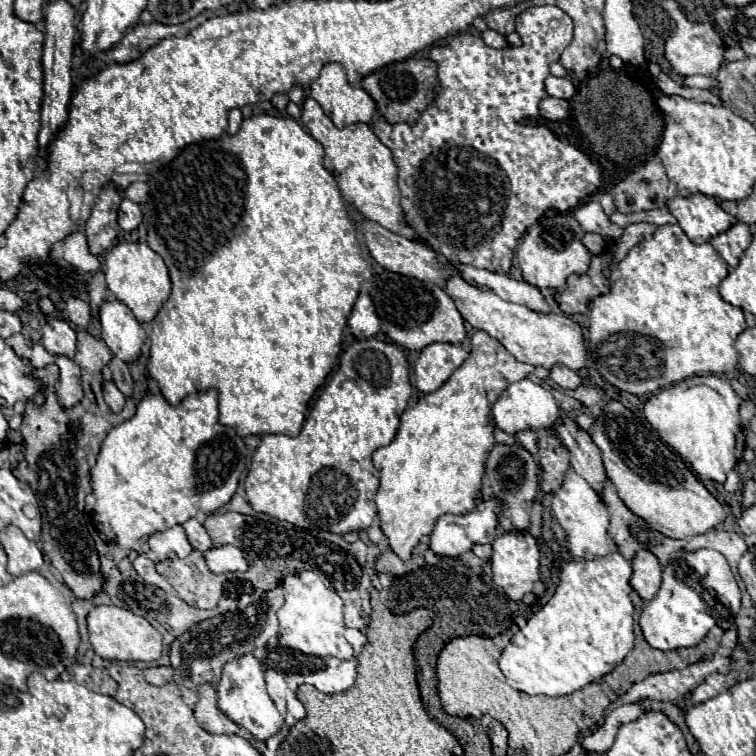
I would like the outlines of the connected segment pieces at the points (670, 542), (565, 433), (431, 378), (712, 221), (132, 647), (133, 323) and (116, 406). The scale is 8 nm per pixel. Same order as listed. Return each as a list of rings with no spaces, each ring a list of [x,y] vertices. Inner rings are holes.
[[[611,481],[605,483],[605,491],[603,491],[603,501],[609,509],[611,515],[611,523],[609,523],[609,535],[615,539],[619,553],[631,561],[633,555],[639,549],[647,549],[651,551],[659,563],[667,563],[671,553],[677,549],[683,549],[687,545],[685,539],[669,539],[665,535],[661,535],[659,531],[649,529],[649,525],[639,519],[637,515],[633,515],[625,503],[617,497],[617,491],[613,487]]]
[[[569,418],[563,419],[555,431],[570,453],[570,465],[573,471],[581,475],[601,495],[607,475],[601,461],[601,451],[593,443],[591,435],[581,431],[575,425],[575,421]]]
[[[451,343],[427,345],[415,363],[415,387],[423,393],[437,391],[467,359],[467,351]]]
[[[701,193],[691,197],[677,195],[669,201],[669,209],[693,243],[707,243],[711,237],[737,223],[737,219],[725,213],[713,197]]]
[[[95,605],[87,613],[89,625],[89,643],[93,651],[111,661],[157,661],[163,653],[161,633],[139,615],[133,615],[129,609],[115,605]]]
[[[109,301],[103,303],[99,315],[103,327],[103,341],[107,343],[107,347],[121,361],[135,363],[141,355],[141,345],[145,343],[147,335],[131,309],[121,301]]]
[[[113,380],[106,381],[104,384],[104,400],[113,413],[121,413],[123,405],[125,405],[125,397],[123,397],[123,393],[117,389]]]

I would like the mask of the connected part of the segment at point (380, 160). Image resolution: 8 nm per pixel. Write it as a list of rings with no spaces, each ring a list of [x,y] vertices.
[[[311,97],[303,101],[303,125],[309,133],[325,147],[325,167],[337,177],[341,195],[353,203],[367,219],[383,225],[385,229],[403,235],[407,239],[417,239],[411,227],[401,223],[403,209],[401,209],[401,193],[397,187],[397,165],[389,147],[385,147],[377,135],[371,131],[367,123],[353,123],[349,127],[337,129],[333,121],[323,113],[319,103]]]

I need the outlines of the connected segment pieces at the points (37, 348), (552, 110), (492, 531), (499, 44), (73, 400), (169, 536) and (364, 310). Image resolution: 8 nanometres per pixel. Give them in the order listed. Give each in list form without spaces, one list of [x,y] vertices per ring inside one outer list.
[[[33,343],[33,355],[31,355],[31,365],[33,367],[45,367],[45,365],[51,365],[53,363],[53,357],[43,349],[41,343]]]
[[[545,97],[545,99],[539,103],[539,111],[541,111],[541,117],[551,119],[551,121],[559,121],[559,119],[565,119],[565,117],[567,117],[567,113],[569,113],[569,103],[567,103],[565,99]]]
[[[495,499],[477,503],[475,511],[467,515],[441,515],[431,531],[429,549],[441,557],[459,557],[467,553],[475,543],[493,543],[499,527],[499,503]]]
[[[485,29],[485,31],[481,33],[481,39],[483,39],[489,47],[495,47],[495,49],[507,47],[507,39],[505,39],[501,33],[493,31],[493,29]]]
[[[57,355],[55,365],[59,367],[59,381],[55,383],[55,391],[59,397],[59,403],[63,407],[73,407],[83,399],[81,391],[81,369],[77,363],[73,363],[69,357]]]
[[[175,525],[175,527],[169,527],[165,531],[159,531],[157,535],[151,535],[147,543],[149,543],[149,555],[155,561],[163,561],[165,555],[169,555],[169,553],[183,559],[193,551],[181,525]]]
[[[361,293],[353,305],[353,311],[347,319],[347,325],[351,329],[351,333],[357,339],[367,339],[373,337],[379,331],[379,319],[375,315],[375,307],[373,301],[367,293]]]

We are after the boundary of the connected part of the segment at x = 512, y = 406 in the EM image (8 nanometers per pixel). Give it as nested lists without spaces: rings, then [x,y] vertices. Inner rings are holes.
[[[521,379],[517,383],[511,383],[501,393],[497,403],[493,405],[493,419],[495,419],[495,425],[509,435],[515,435],[525,429],[531,429],[531,431],[551,429],[559,421],[559,405],[551,391],[533,383],[531,379]]]

